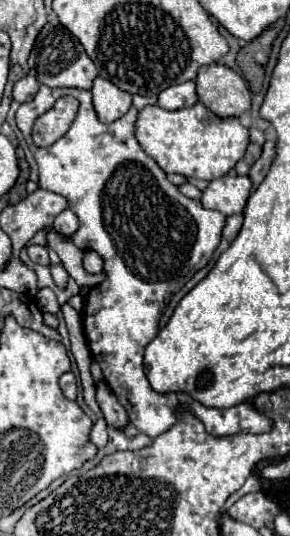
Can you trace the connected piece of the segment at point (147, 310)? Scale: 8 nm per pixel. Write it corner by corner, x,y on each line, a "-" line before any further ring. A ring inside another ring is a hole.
41,85
37,95
17,109
17,127
39,167
39,187
67,197
69,209
79,217
79,229
71,235
71,241
79,249
93,249
105,259
103,271
107,279
91,287
81,311
89,351
93,359
99,361
105,383
127,409
131,423
151,439
175,423
175,407
179,403
189,405
211,437
267,433
273,421
265,413
259,413
251,401
227,409
213,409
201,405
187,393
155,393
145,377
143,351
159,333
165,299
209,263
221,241
227,217
219,211
205,209
199,199
185,197
167,181
165,171
137,143
135,119
137,109
131,107
117,121
101,123
93,109
91,91
51,89
47,85
-
63,95
79,99
79,113
59,141
49,147
37,147
31,141
33,121
49,111

